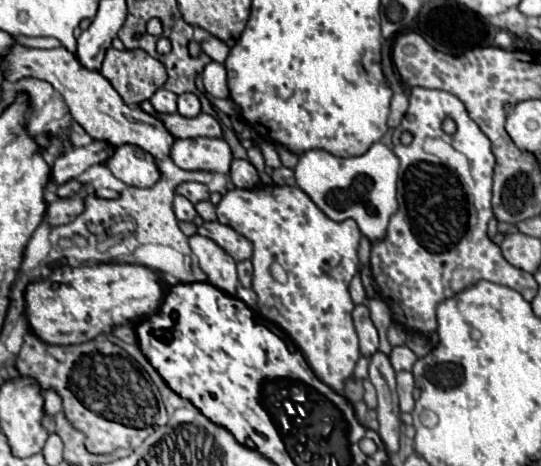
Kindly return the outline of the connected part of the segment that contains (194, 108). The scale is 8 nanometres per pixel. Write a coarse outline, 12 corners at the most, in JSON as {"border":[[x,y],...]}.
{"border":[[194,93],[178,97],[178,113],[182,117],[196,117],[200,101]]}

